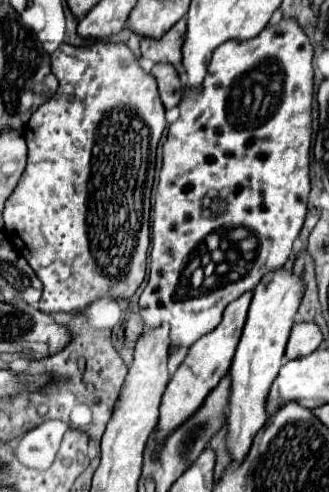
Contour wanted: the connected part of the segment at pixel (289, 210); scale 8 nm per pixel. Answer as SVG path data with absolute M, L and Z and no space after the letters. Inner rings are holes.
M283 17L275 25L265 27L257 37L247 41L227 41L215 49L213 59L207 67L205 81L201 89L191 89L179 103L181 115L175 123L171 123L167 141L163 145L163 167L159 173L159 185L153 205L153 227L151 227L151 265L149 265L149 281L139 297L141 317L145 321L145 329L155 329L159 325L169 329L173 347L191 347L199 337L215 329L221 321L223 309L237 299L243 291L255 289L261 277L267 271L275 271L283 267L289 259L291 245L299 235L305 213L307 213L307 195L309 195L309 153L311 153L311 111L313 111L313 45L299 25L295 17Z

